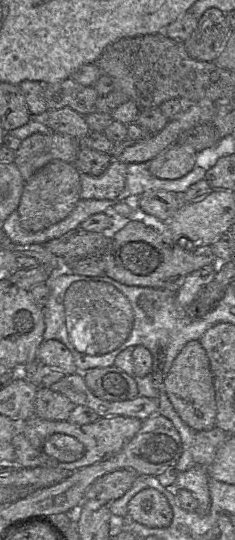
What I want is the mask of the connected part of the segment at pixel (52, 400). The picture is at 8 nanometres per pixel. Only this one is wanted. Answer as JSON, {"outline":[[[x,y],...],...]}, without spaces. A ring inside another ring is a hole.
{"outline":[[[39,387],[35,396],[34,416],[49,421],[68,421],[75,408],[65,395],[50,387]]]}

